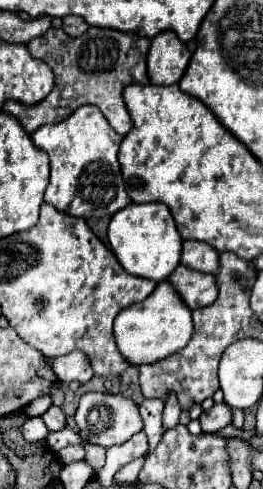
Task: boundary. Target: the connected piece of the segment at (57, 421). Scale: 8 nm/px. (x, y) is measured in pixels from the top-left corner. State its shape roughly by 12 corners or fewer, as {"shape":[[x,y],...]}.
{"shape":[[49,406],[41,416],[49,430],[61,430],[65,416],[61,408]]}

